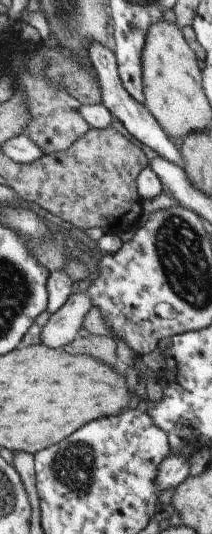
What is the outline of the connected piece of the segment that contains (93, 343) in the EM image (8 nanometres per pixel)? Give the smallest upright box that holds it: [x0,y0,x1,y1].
[62,334,117,368]

